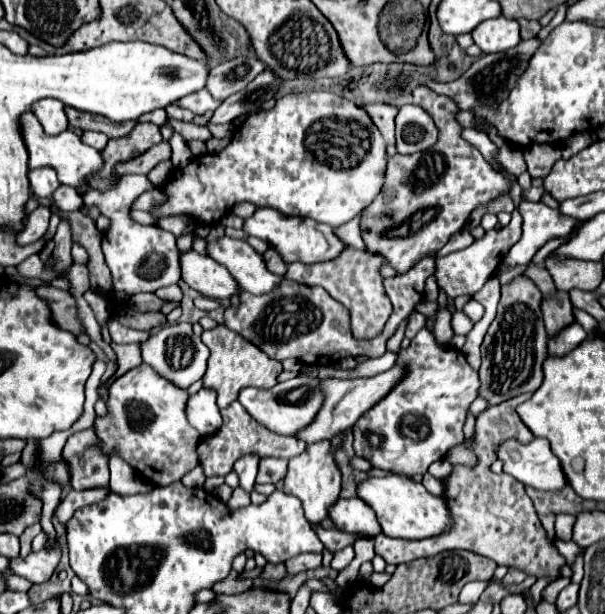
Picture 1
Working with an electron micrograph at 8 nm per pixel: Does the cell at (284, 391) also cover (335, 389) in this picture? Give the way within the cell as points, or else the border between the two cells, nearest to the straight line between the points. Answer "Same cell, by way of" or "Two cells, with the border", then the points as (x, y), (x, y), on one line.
Two cells, with the border (296, 435), (313, 423), (319, 410), (323, 407), (324, 392), (321, 386), (321, 378)

